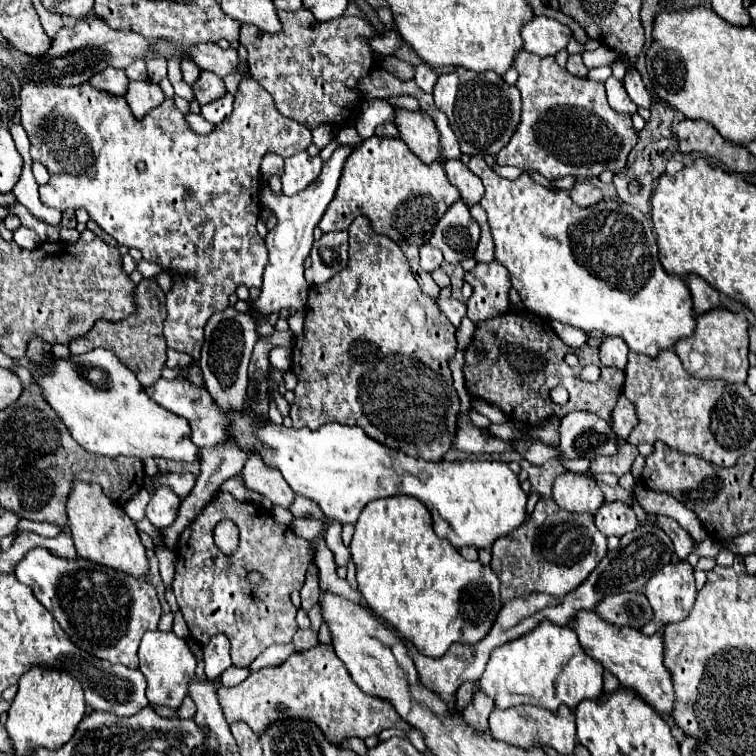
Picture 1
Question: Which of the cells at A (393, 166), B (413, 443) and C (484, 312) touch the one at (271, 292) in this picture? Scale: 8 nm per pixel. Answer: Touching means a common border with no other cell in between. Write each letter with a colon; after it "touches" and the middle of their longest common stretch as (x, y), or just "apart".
A: touches (337, 186)
B: touches (306, 299)
C: apart

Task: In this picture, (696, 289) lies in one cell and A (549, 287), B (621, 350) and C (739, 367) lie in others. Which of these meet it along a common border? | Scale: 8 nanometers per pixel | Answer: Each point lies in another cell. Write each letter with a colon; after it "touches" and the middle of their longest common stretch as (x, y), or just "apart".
A: touches (690, 295)
B: apart
C: touches (707, 310)

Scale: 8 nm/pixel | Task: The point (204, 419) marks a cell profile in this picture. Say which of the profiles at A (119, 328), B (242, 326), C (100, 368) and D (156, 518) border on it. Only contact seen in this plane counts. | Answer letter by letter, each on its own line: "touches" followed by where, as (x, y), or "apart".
A: touches (153, 383)
B: touches (215, 401)
C: touches (175, 414)
D: apart

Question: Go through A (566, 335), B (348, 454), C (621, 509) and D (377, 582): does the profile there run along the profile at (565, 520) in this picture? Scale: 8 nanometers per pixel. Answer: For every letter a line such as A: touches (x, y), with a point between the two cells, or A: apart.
A: apart
B: touches (511, 532)
C: touches (598, 528)
D: touches (498, 581)

